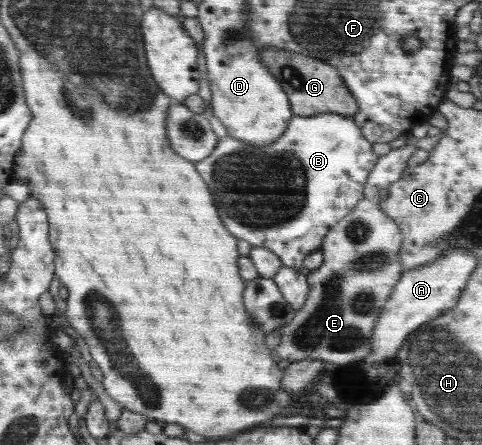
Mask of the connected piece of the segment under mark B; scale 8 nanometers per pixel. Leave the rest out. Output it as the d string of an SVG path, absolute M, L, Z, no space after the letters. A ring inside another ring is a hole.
M346 115L295 116L291 130L286 130L277 141L267 146L255 146L226 136L209 157L196 162L195 166L199 174L203 174L202 178L211 182L215 202L219 202L218 214L223 214L223 222L227 222L230 234L247 241L252 247L273 251L288 268L302 269L306 258L322 249L330 229L367 198L366 181L381 157L379 150L375 150L375 142L366 136L358 123Z

